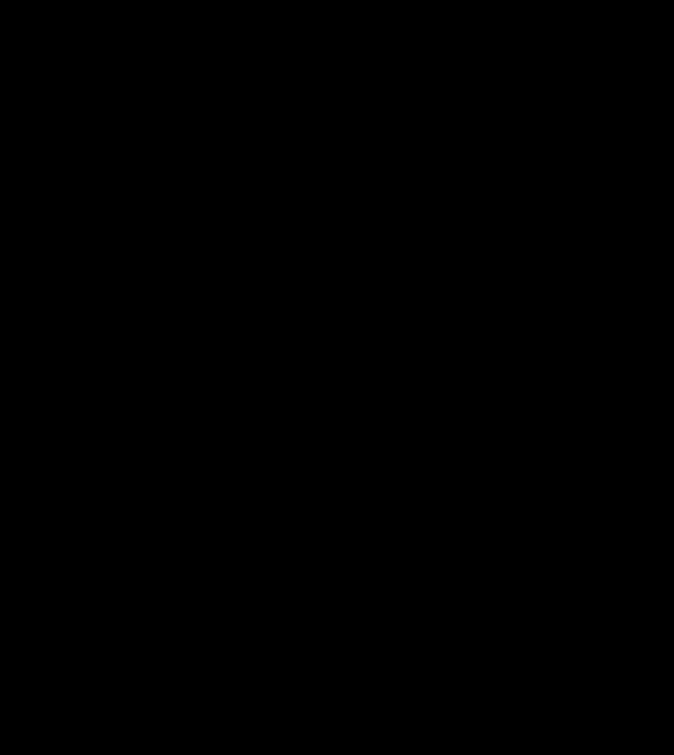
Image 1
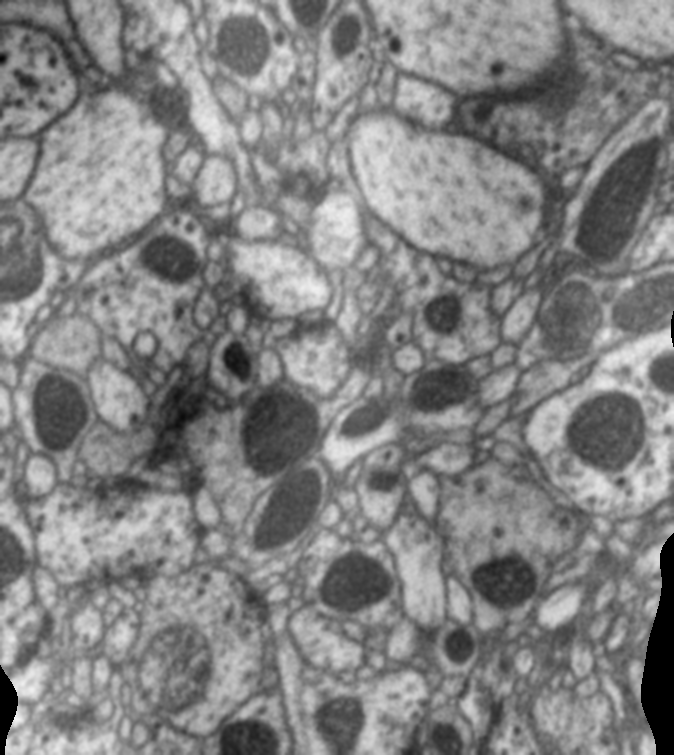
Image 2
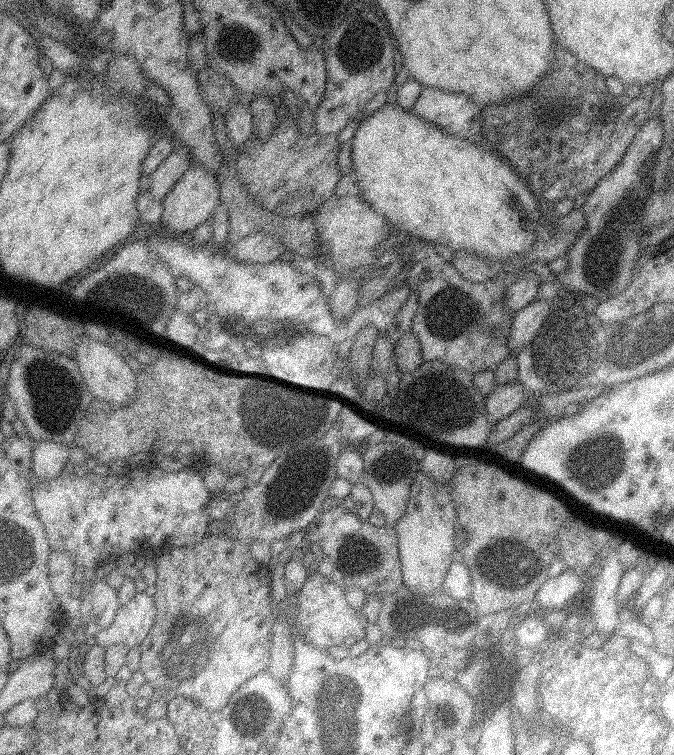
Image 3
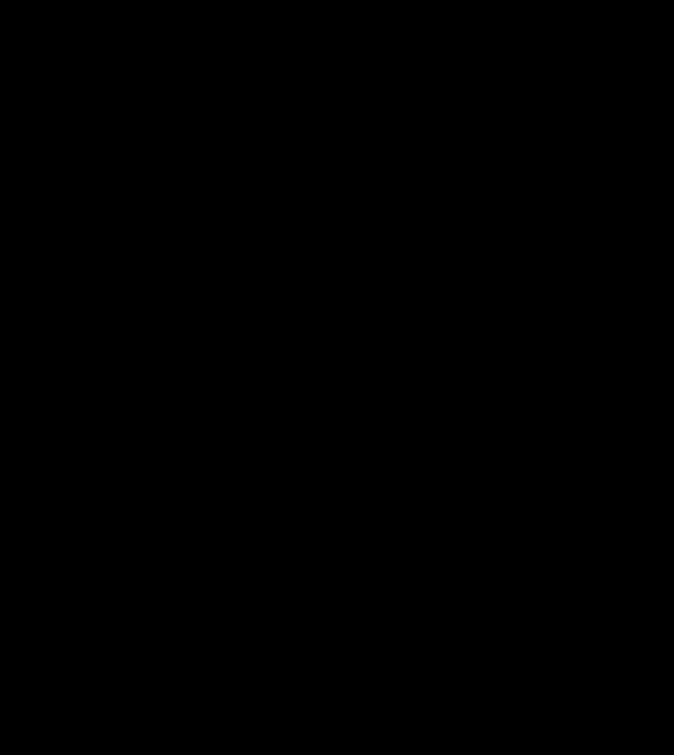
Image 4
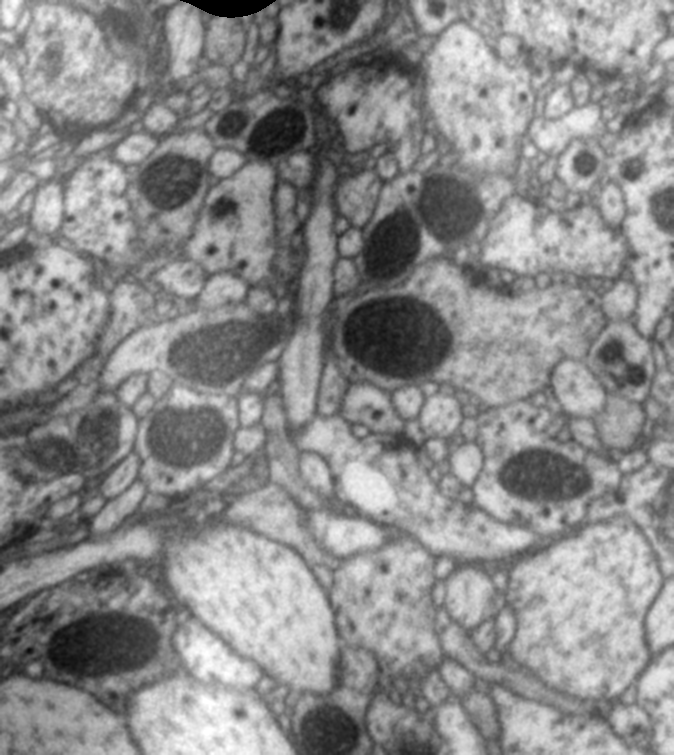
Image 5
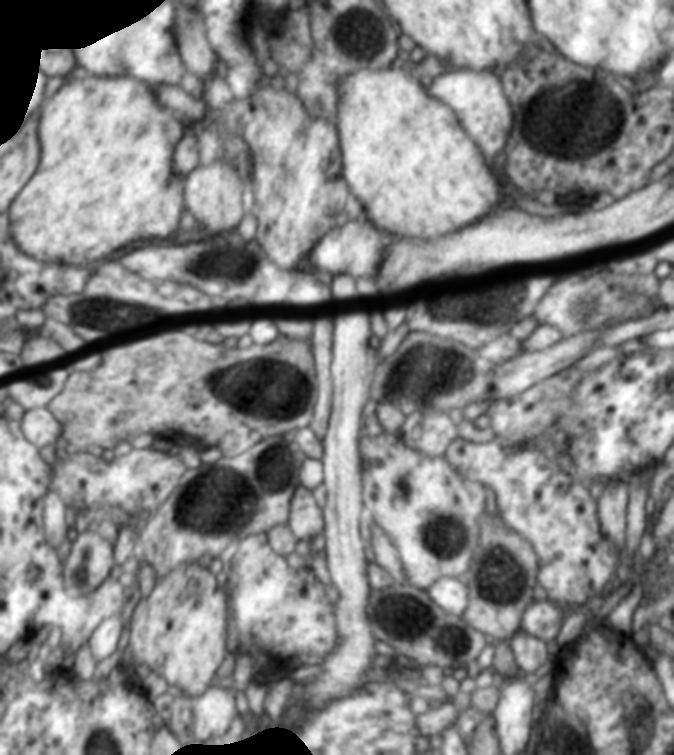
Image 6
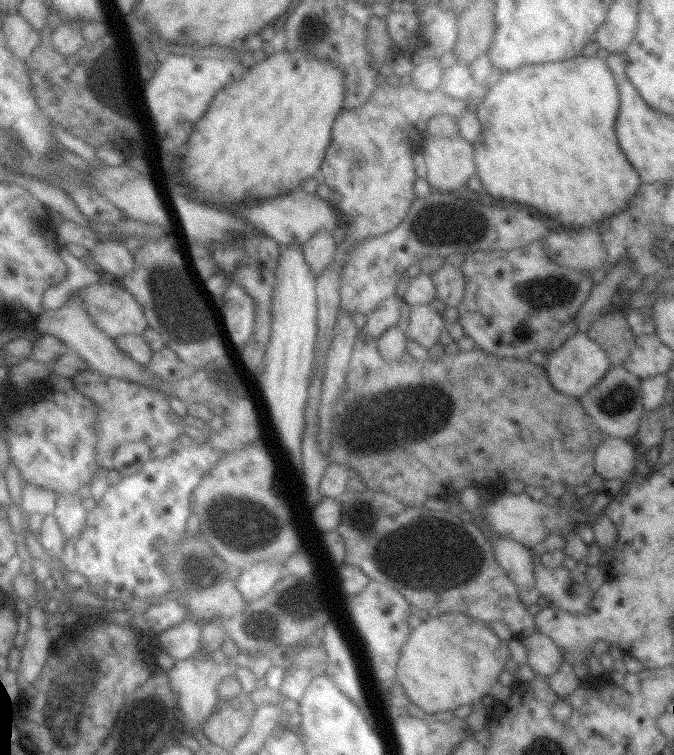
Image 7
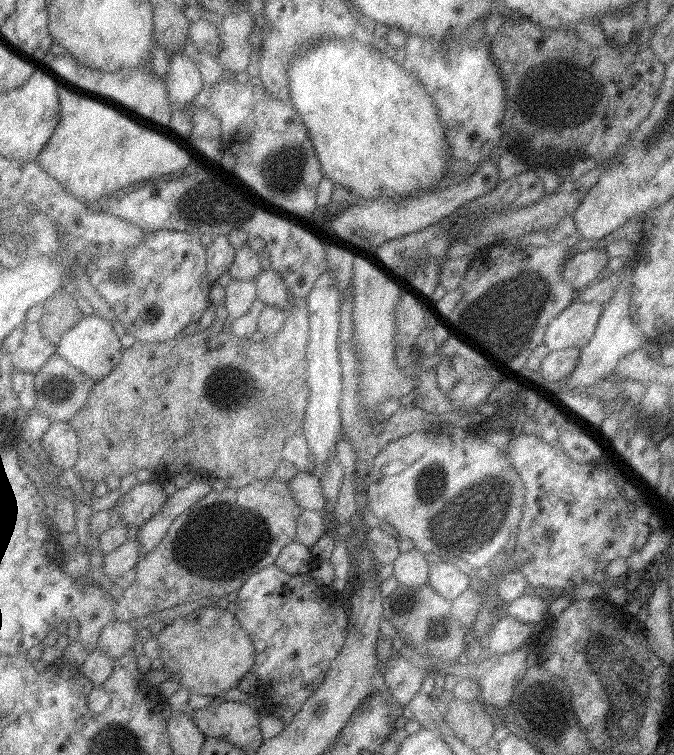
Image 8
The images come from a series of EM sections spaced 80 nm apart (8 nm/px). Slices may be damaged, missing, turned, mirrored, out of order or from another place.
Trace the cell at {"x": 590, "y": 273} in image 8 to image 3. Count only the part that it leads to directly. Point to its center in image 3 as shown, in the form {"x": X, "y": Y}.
{"x": 522, "y": 327}

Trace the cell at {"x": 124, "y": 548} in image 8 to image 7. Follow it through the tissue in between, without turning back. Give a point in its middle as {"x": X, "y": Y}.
{"x": 565, "y": 588}

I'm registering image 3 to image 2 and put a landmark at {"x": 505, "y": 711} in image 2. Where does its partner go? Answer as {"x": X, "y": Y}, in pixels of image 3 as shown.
{"x": 511, "y": 682}

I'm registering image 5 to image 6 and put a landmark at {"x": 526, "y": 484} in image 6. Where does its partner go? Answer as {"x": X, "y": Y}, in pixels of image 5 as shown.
{"x": 125, "y": 250}

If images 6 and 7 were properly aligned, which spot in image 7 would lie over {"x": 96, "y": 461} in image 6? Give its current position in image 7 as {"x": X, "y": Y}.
{"x": 562, "y": 499}

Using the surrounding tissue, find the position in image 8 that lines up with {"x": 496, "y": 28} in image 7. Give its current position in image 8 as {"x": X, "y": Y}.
{"x": 154, "y": 35}

